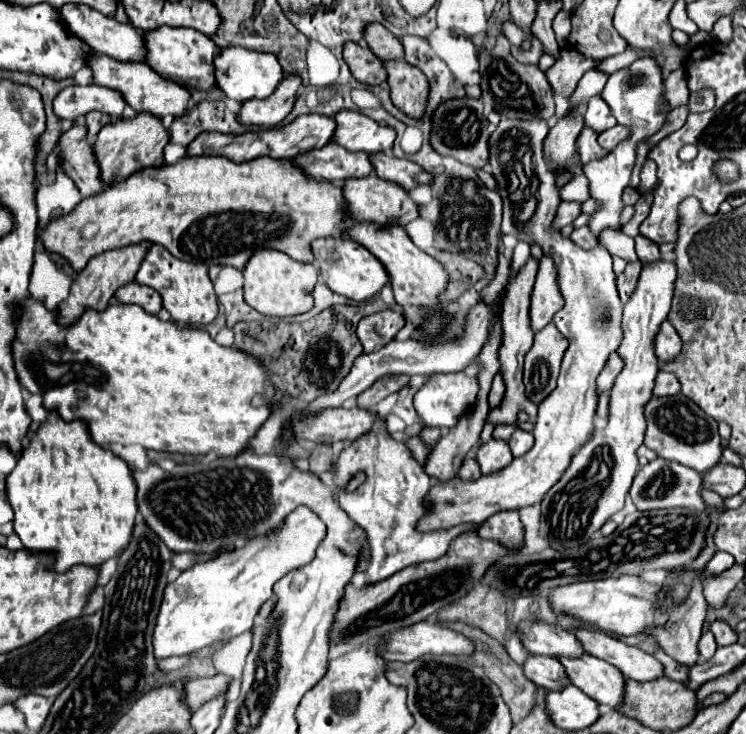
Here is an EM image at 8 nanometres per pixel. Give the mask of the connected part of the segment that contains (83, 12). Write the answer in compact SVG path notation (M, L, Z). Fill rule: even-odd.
M62 5L58 13L66 23L66 27L70 29L70 33L76 35L80 41L88 43L90 49L118 61L144 61L144 55L146 55L144 39L140 37L140 31L134 29L130 23L118 23L116 19L106 17L88 5Z

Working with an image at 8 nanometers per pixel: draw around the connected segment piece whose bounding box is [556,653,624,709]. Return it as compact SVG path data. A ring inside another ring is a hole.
M582 653L580 657L556 657L564 669L568 679L582 689L596 703L610 705L614 709L620 707L624 697L624 675L606 661Z

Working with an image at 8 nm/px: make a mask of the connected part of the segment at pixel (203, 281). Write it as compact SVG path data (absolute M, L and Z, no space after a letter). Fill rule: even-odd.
M162 245L150 247L150 251L148 251L138 275L136 275L136 281L156 289L162 297L164 309L178 323L206 325L206 323L212 323L214 317L218 315L218 299L216 299L212 281L208 277L208 267L200 265L200 263L180 261L168 249L164 249Z

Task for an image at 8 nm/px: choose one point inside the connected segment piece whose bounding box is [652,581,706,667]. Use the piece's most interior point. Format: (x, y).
(679, 638)

